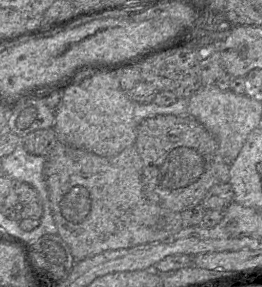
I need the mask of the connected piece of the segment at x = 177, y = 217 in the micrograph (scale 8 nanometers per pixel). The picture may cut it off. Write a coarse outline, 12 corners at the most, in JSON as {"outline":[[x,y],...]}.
{"outline":[[57,142],[43,177],[76,261],[166,239],[181,214],[143,192],[135,145]]}

